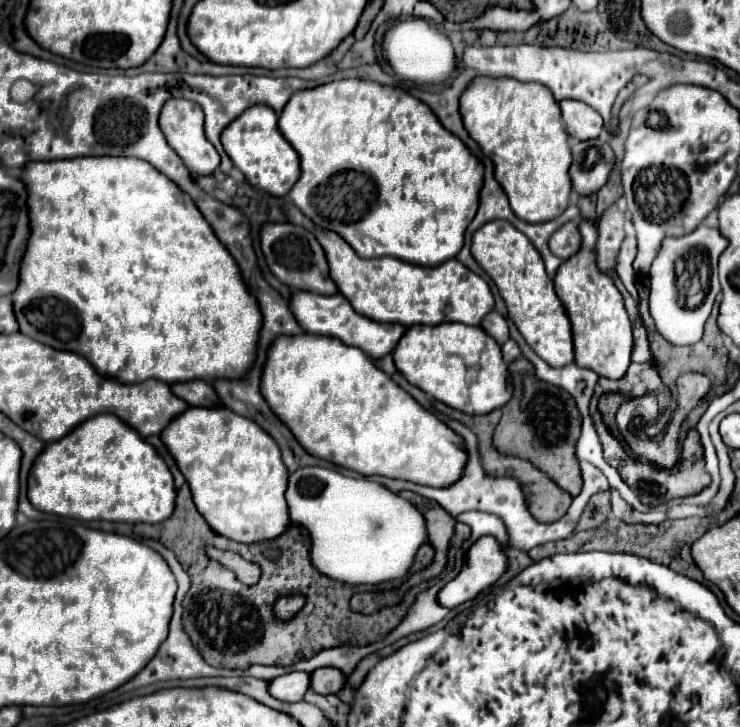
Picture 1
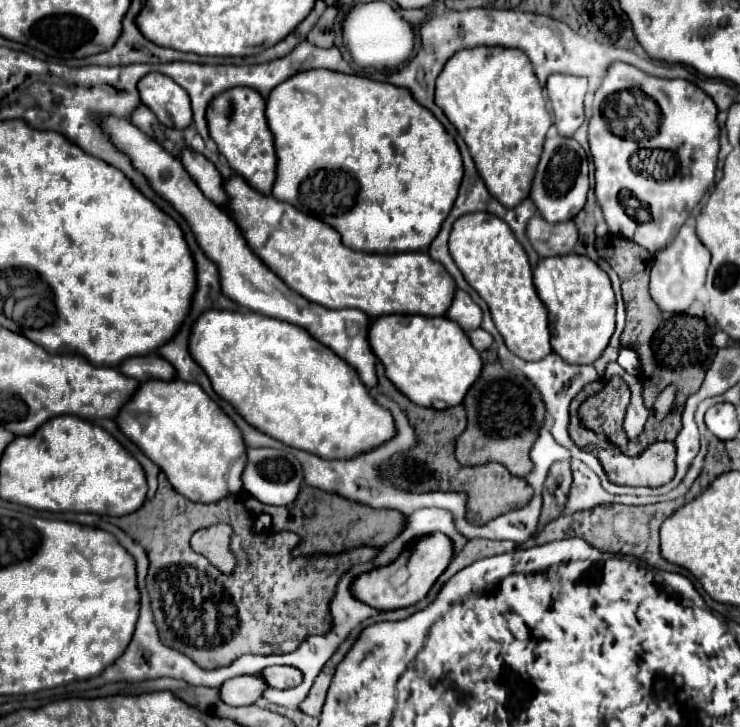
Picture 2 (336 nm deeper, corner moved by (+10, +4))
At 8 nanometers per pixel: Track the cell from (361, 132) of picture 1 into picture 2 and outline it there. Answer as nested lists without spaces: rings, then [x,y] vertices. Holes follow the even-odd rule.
[[[308,70],[294,74],[288,78],[288,82],[280,82],[276,90],[268,96],[266,102],[266,120],[270,126],[270,132],[274,136],[274,148],[278,158],[278,174],[272,188],[272,196],[290,202],[298,210],[302,210],[308,216],[314,216],[326,224],[330,224],[340,236],[344,246],[360,252],[380,252],[380,254],[398,254],[398,252],[426,252],[432,240],[438,236],[442,222],[450,214],[458,188],[462,178],[462,156],[456,146],[456,142],[450,138],[450,134],[444,130],[444,126],[430,114],[424,106],[420,106],[412,94],[406,88],[398,88],[388,82],[376,82],[370,78],[354,76],[354,74],[342,74],[332,70]]]

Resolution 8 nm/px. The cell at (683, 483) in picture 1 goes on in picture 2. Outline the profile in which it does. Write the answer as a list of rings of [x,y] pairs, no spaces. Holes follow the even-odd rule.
[[[612,362],[612,364],[608,364],[606,374],[604,374],[602,380],[598,380],[598,382],[594,382],[594,384],[586,386],[586,388],[580,392],[580,396],[578,396],[578,398],[572,402],[572,406],[570,406],[568,434],[570,434],[572,442],[576,442],[578,448],[588,450],[590,454],[594,454],[594,456],[600,460],[600,464],[604,466],[604,472],[606,472],[606,476],[608,476],[610,482],[626,484],[626,486],[662,486],[662,484],[670,482],[672,476],[674,476],[674,456],[676,456],[676,446],[674,446],[672,442],[654,442],[654,444],[650,444],[648,448],[644,448],[638,456],[626,456],[626,454],[622,454],[616,446],[612,446],[604,436],[598,436],[598,434],[592,434],[590,430],[586,430],[586,428],[582,426],[580,418],[576,416],[578,406],[580,406],[580,402],[582,402],[584,398],[588,398],[588,396],[592,396],[594,392],[602,390],[604,384],[606,384],[612,376],[622,376],[624,372],[626,372],[626,370],[620,368],[618,362]]]

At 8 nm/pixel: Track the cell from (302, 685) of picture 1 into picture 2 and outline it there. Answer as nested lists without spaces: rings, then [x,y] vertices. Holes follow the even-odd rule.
[[[238,676],[230,678],[220,686],[220,698],[228,702],[230,706],[250,706],[256,704],[262,698],[262,692],[266,690],[266,682],[262,676]]]

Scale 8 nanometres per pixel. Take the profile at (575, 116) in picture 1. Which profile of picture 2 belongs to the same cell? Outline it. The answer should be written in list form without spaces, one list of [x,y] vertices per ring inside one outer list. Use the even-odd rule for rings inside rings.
[[[552,74],[546,82],[548,98],[554,106],[554,124],[562,136],[572,136],[584,122],[584,96],[588,80],[580,76]]]

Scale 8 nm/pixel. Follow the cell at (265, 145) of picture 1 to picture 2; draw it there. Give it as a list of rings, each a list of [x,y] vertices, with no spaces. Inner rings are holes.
[[[236,86],[218,94],[206,112],[208,132],[210,138],[216,142],[220,154],[226,156],[230,168],[242,176],[254,190],[262,194],[270,194],[274,178],[276,178],[276,152],[274,152],[274,138],[268,130],[266,116],[264,116],[264,98],[258,90]]]

